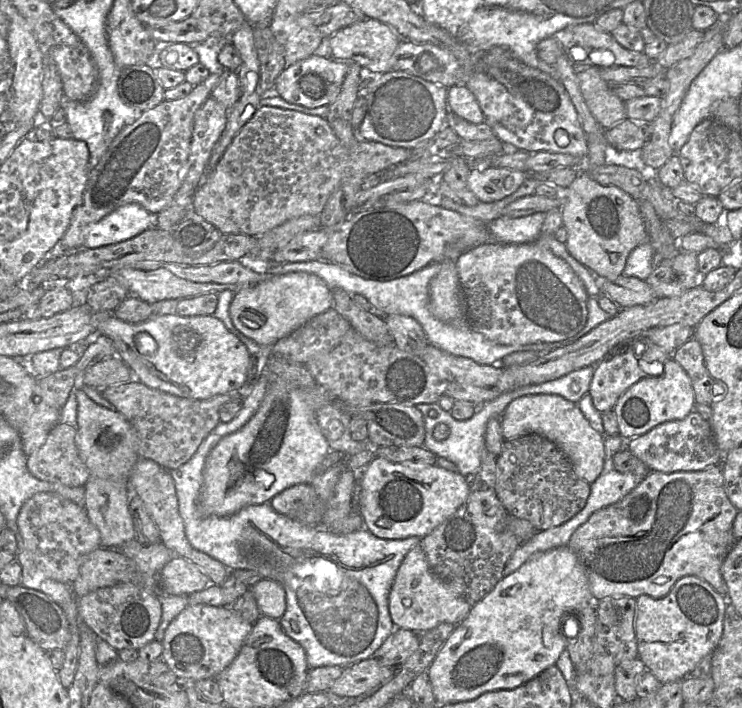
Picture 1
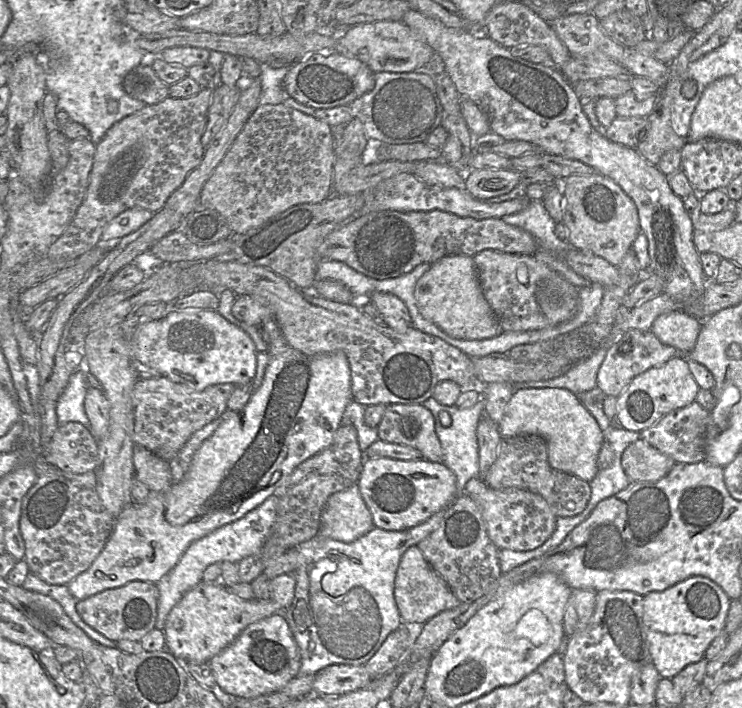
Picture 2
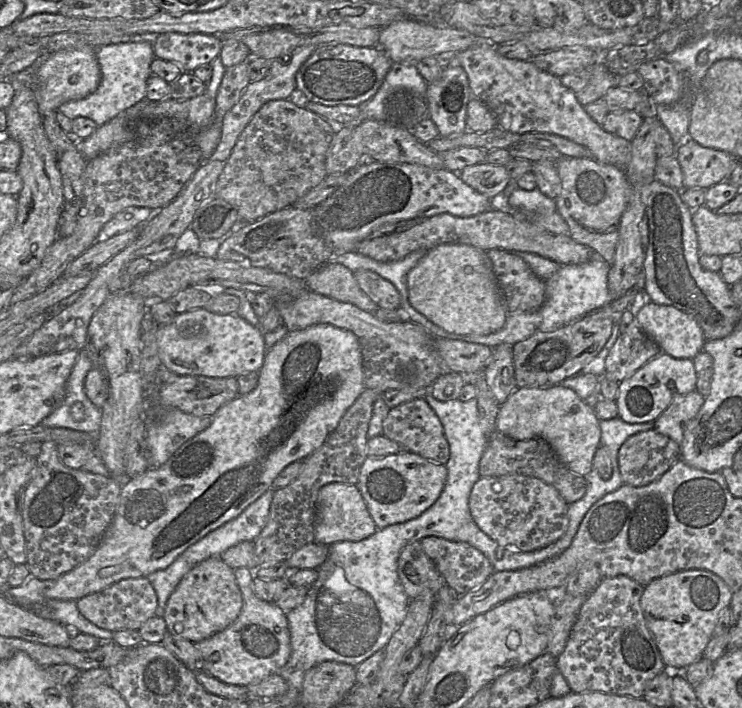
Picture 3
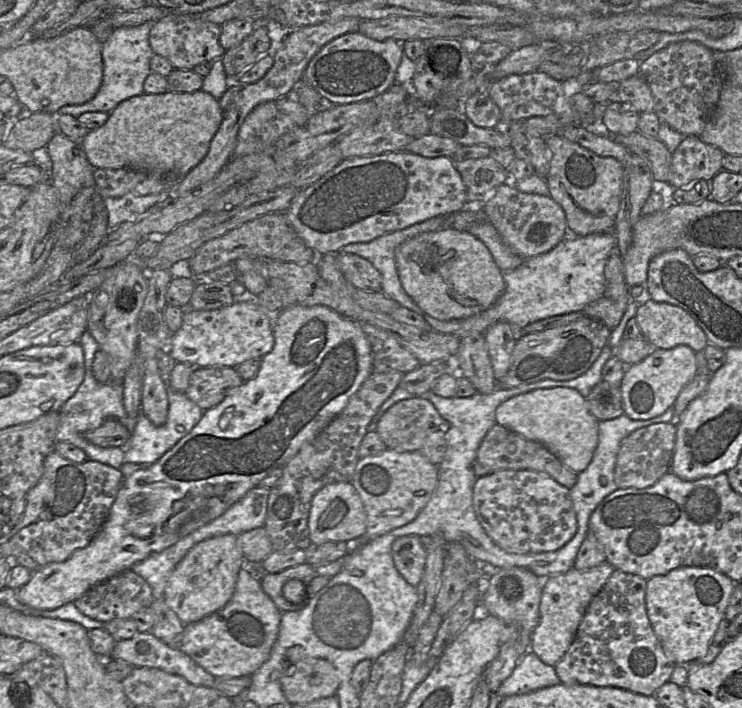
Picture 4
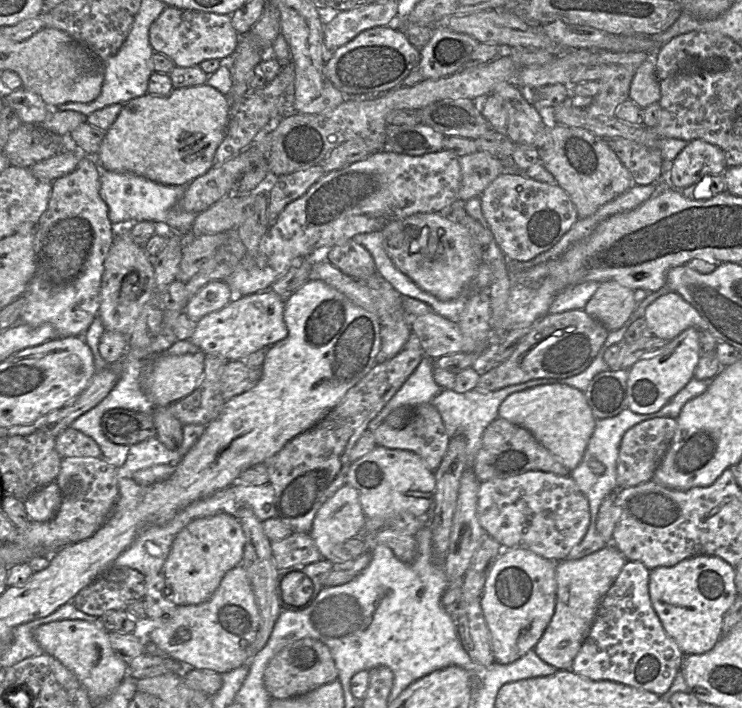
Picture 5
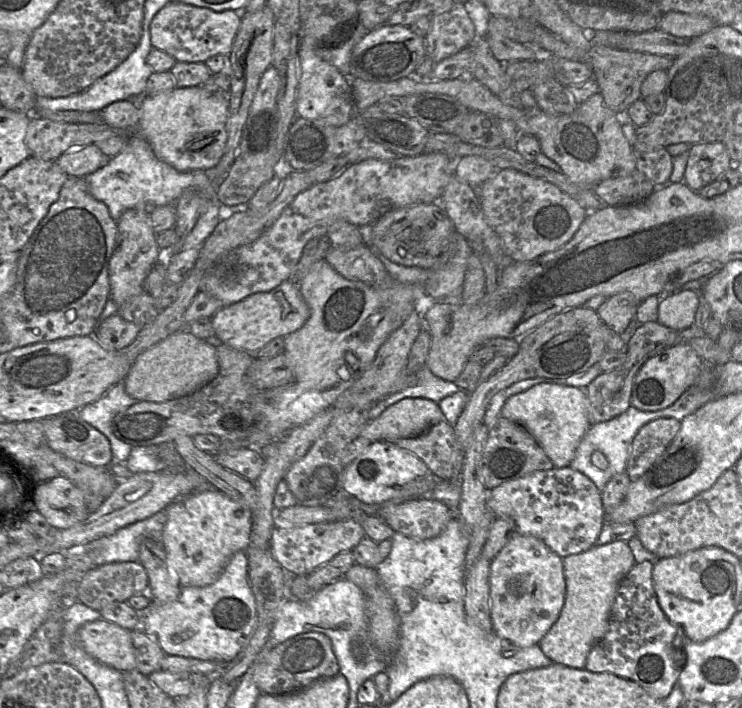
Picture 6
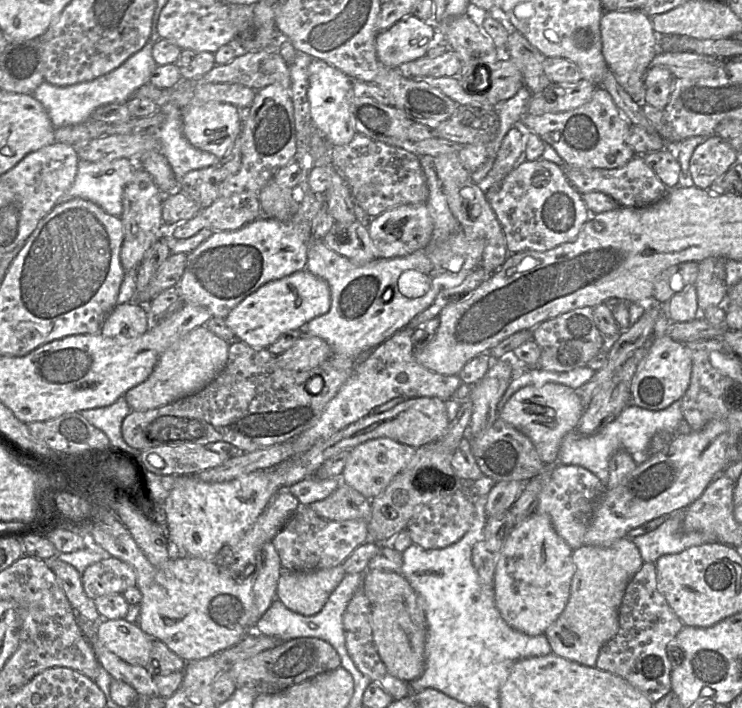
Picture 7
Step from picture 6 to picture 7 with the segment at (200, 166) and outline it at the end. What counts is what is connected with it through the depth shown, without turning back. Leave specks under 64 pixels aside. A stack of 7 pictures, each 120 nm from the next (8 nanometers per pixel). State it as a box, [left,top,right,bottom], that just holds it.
[181,102,242,159]

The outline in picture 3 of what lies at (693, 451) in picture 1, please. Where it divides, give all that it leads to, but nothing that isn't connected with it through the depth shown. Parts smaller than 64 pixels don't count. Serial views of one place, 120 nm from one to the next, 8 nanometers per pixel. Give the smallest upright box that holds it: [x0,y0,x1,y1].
[653,390,705,444]

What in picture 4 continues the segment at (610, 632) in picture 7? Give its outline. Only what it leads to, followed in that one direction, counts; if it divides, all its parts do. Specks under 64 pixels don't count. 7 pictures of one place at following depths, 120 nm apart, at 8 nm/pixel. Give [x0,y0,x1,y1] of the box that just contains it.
[530,561,615,666]

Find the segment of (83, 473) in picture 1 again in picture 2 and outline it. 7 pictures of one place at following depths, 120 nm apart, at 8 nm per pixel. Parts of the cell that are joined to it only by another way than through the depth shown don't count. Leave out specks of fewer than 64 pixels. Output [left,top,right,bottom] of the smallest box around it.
[42,422,98,474]

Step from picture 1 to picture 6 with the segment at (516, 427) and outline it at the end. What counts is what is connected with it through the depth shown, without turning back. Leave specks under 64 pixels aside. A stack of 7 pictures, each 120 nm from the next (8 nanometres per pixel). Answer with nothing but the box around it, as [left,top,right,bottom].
[501,384,592,468]

